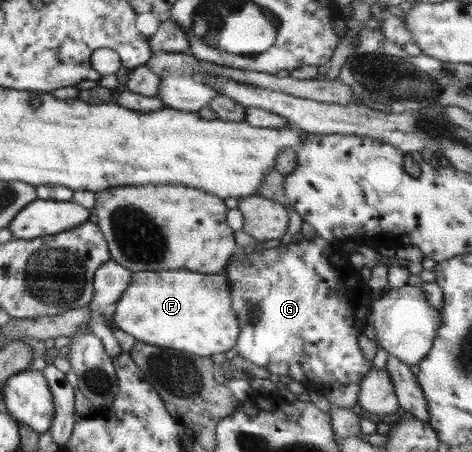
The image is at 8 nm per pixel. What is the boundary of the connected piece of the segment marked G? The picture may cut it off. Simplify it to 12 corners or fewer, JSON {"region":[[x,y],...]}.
{"region":[[316,235],[223,273],[235,348],[326,394],[360,384],[371,285]]}

